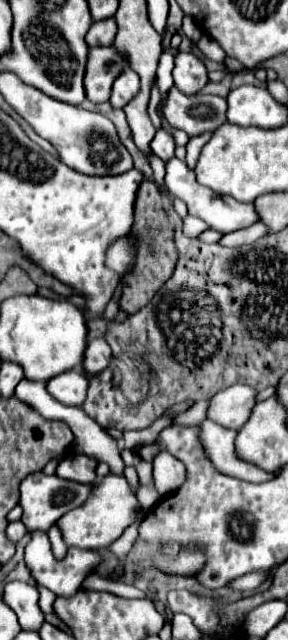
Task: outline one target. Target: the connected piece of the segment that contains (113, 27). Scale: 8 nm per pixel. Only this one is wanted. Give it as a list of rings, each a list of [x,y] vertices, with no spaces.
[[[106,18],[106,20],[98,20],[92,24],[92,28],[86,34],[86,42],[90,48],[94,46],[112,46],[114,44],[114,36],[118,32],[118,24],[114,18]]]

